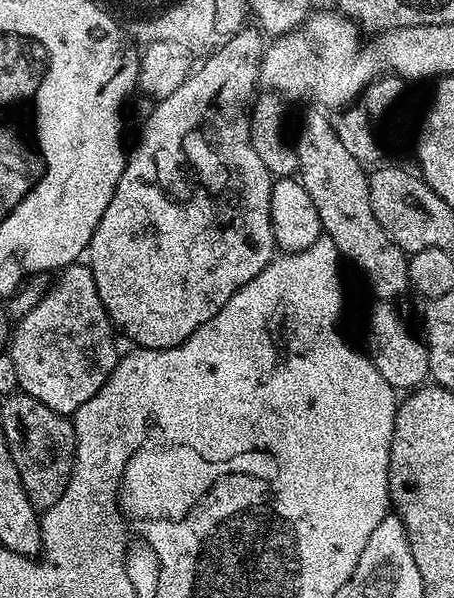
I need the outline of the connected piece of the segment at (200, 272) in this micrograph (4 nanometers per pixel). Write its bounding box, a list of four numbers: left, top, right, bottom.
[89,27,277,348]

